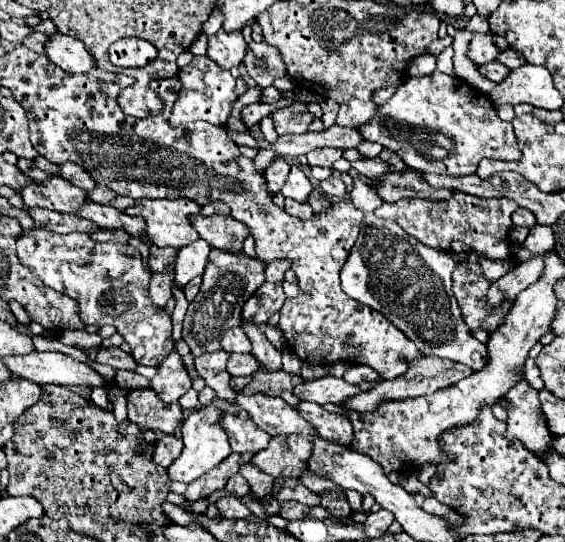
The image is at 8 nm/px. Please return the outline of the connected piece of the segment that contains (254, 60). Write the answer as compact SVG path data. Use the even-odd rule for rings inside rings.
M248 43L248 51L242 59L248 75L260 85L270 87L278 77L286 75L286 65L278 49L268 43Z

